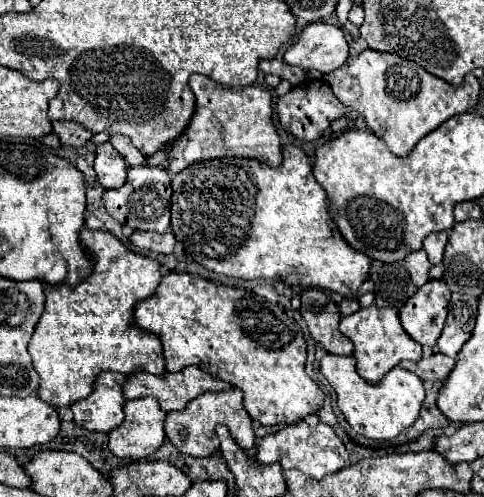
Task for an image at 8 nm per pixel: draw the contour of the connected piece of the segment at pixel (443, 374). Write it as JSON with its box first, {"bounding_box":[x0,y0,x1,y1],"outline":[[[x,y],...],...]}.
{"bounding_box":[401,354,455,382],"outline":[[[433,354],[431,358],[423,358],[419,362],[409,362],[409,360],[403,360],[401,362],[403,368],[415,372],[423,382],[443,382],[447,380],[447,376],[451,374],[451,370],[455,368],[455,358],[451,356],[443,356],[443,354]]]}

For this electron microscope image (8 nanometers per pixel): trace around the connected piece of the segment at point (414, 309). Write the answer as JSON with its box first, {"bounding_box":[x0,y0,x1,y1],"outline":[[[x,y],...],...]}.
{"bounding_box":[399,280,451,346],"outline":[[[429,280],[399,310],[399,318],[407,334],[421,346],[435,346],[447,318],[451,290],[443,280]]]}

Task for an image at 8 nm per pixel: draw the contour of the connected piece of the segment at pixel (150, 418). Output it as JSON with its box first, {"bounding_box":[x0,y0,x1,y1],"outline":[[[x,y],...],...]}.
{"bounding_box":[109,398,165,460],"outline":[[[155,398],[127,400],[125,420],[121,426],[109,432],[109,450],[121,460],[141,460],[155,454],[165,440],[165,414]]]}

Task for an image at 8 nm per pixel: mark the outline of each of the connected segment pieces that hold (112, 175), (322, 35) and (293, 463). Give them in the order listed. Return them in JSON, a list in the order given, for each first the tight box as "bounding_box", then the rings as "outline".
[{"bounding_box":[93,142,127,190],"outline":[[[103,142],[97,146],[93,168],[103,188],[109,190],[109,188],[119,188],[125,184],[127,164],[123,162],[121,154],[109,142]]]},{"bounding_box":[283,22,349,74],"outline":[[[315,22],[301,28],[293,44],[285,50],[283,60],[305,70],[329,74],[349,58],[349,44],[339,26]]]},{"bounding_box":[255,420,349,480],"outline":[[[299,420],[297,424],[285,426],[279,432],[261,438],[255,446],[255,460],[259,464],[277,462],[277,464],[281,464],[283,470],[297,468],[315,480],[349,466],[349,454],[347,454],[343,442],[339,440],[339,436],[335,434],[335,430],[331,426],[327,426],[325,422],[317,422],[315,426],[311,426],[305,420]]]}]

